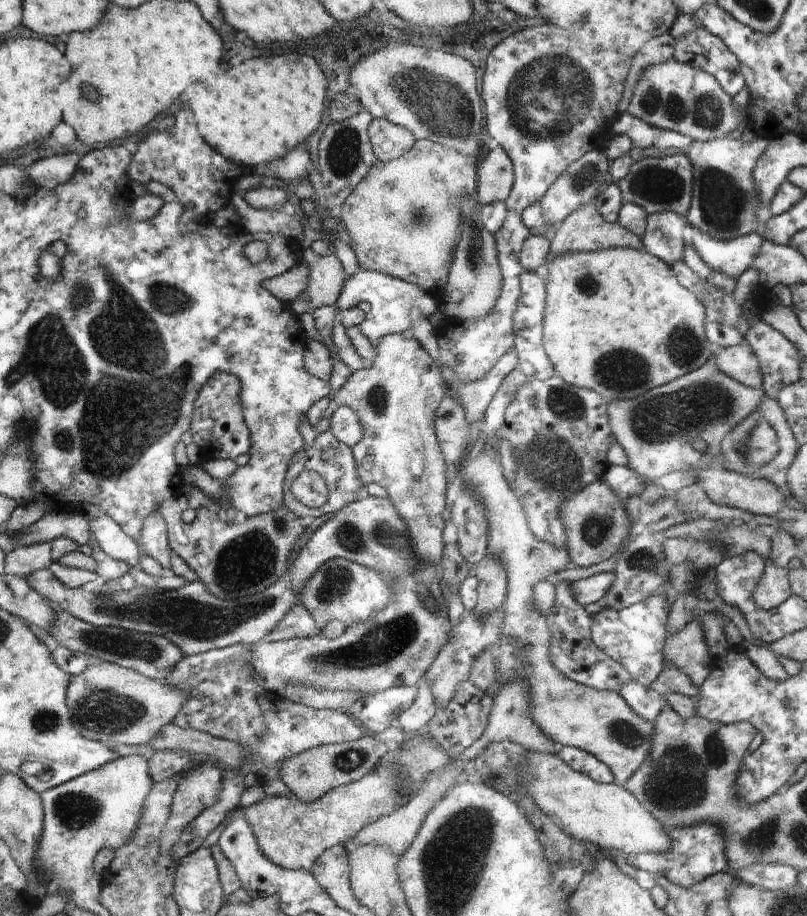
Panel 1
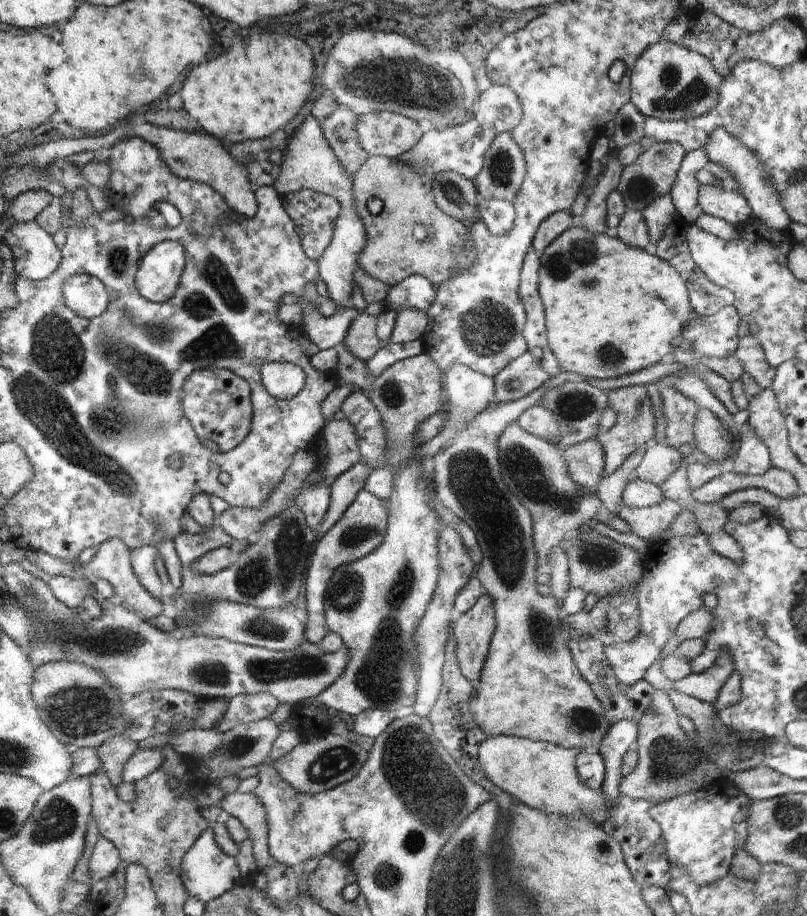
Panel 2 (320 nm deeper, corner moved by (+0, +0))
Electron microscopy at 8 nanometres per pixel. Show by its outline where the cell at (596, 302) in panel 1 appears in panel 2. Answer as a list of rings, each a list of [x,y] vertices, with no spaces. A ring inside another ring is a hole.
[[[577,223],[566,229],[556,240],[553,240],[540,256],[539,293],[545,308],[545,325],[547,326],[547,343],[550,350],[557,356],[560,370],[570,371],[589,381],[593,379],[615,379],[648,368],[660,362],[666,354],[673,352],[674,348],[683,344],[685,326],[699,314],[692,308],[689,301],[689,292],[685,280],[676,272],[676,269],[656,256],[650,249],[641,249],[624,244],[618,237],[610,237],[606,233],[593,233],[587,231]]]

